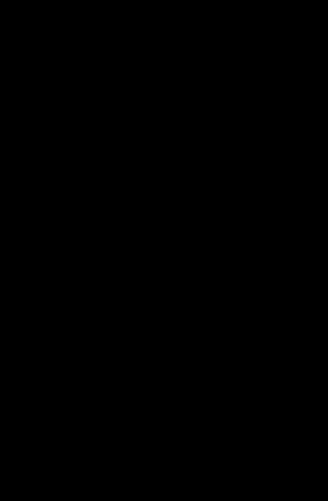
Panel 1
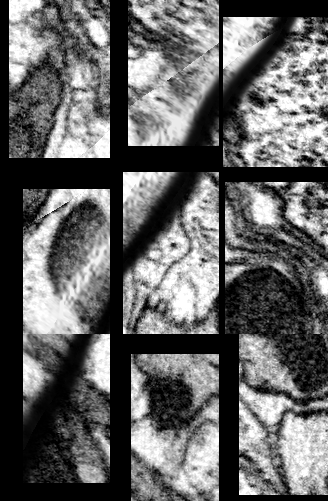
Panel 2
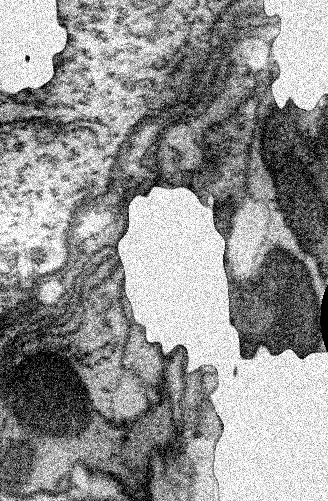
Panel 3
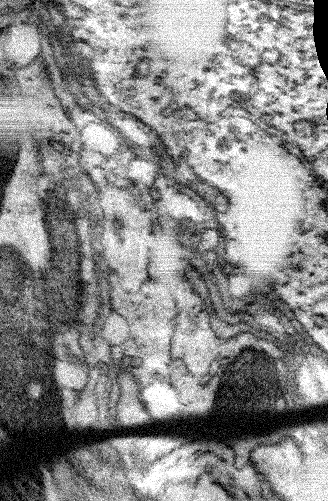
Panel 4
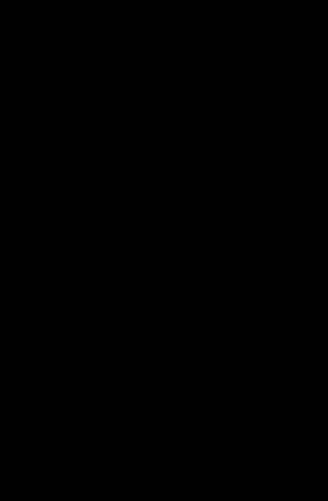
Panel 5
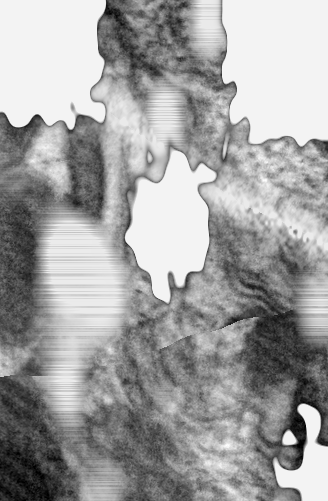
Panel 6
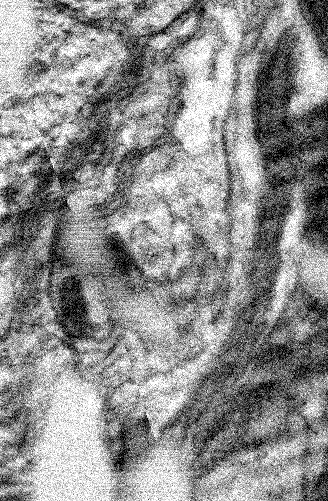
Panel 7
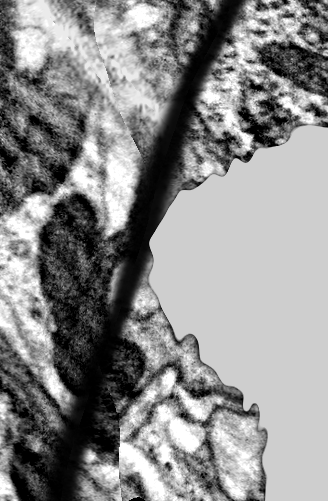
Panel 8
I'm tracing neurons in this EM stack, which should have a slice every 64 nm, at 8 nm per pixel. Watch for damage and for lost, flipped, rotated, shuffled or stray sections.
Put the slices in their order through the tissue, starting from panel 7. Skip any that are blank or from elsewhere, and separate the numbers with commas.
7, 6, 4, 3, 2, 8

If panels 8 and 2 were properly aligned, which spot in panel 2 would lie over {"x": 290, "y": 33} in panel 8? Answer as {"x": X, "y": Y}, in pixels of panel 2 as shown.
{"x": 327, "y": 81}

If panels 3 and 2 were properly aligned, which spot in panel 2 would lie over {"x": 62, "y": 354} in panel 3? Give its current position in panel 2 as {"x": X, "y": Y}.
{"x": 251, "y": 261}

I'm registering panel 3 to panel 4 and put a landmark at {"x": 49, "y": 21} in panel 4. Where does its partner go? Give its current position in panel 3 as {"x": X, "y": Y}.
{"x": 222, "y": 22}

